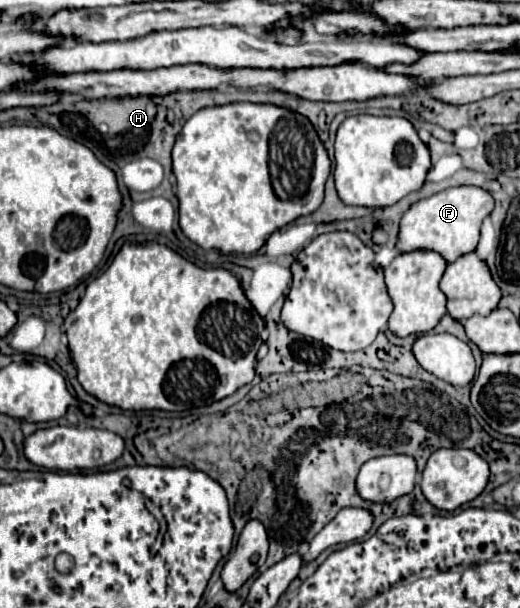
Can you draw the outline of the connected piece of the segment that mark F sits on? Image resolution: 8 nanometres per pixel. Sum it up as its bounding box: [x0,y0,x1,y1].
[399,186,493,262]

